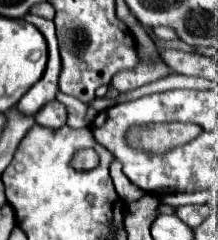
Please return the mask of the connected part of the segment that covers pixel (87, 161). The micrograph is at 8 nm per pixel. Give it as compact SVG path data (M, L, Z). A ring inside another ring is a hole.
M82 150L74 158L74 166L78 170L88 170L88 168L94 168L96 164L98 164L98 156L92 150Z

